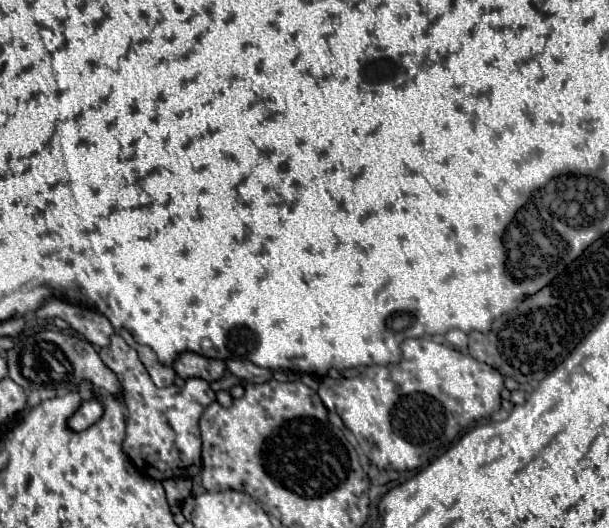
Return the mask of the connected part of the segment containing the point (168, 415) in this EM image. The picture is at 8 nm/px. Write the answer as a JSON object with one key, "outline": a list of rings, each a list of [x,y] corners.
{"outline":[[[119,335],[111,337],[109,347],[101,347],[99,357],[117,375],[121,385],[121,399],[127,405],[127,435],[123,441],[123,453],[131,459],[139,473],[151,479],[191,479],[201,471],[201,437],[199,417],[209,403],[215,401],[215,393],[203,379],[187,379],[185,387],[155,387],[137,351],[131,349]]]}

